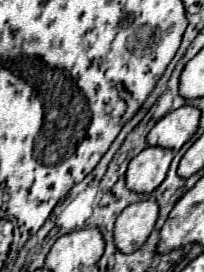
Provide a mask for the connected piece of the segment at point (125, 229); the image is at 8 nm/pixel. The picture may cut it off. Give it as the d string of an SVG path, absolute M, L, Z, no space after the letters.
M154 199L128 205L116 219L114 243L122 253L136 251L152 233L158 217L158 203Z

